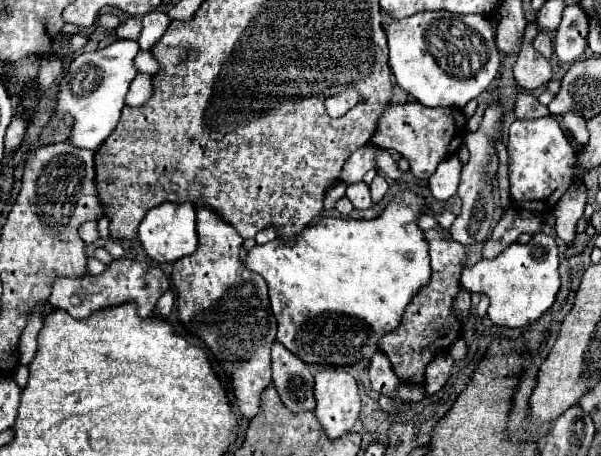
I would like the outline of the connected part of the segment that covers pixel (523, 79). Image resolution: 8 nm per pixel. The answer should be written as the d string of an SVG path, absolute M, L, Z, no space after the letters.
M527 28L525 30L521 52L519 52L517 62L513 66L515 80L525 90L535 90L541 84L547 84L551 80L551 64L549 64L549 60L543 58L533 48L535 36L537 36L537 32L533 32L533 28Z

